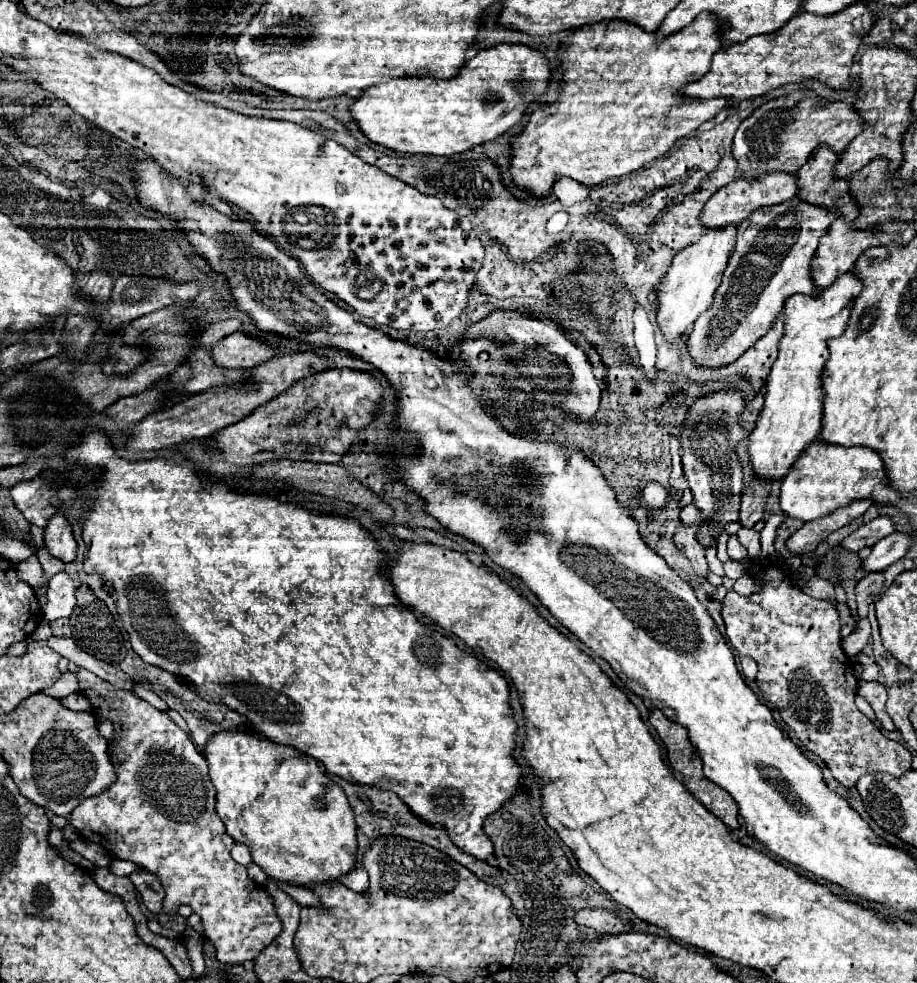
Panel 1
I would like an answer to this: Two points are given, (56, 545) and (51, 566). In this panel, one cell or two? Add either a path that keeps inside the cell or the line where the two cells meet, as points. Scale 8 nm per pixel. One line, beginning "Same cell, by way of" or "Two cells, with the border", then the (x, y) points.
Two cells, with the border (43, 547), (54, 558), (57, 558), (58, 560), (61, 560), (65, 563)

